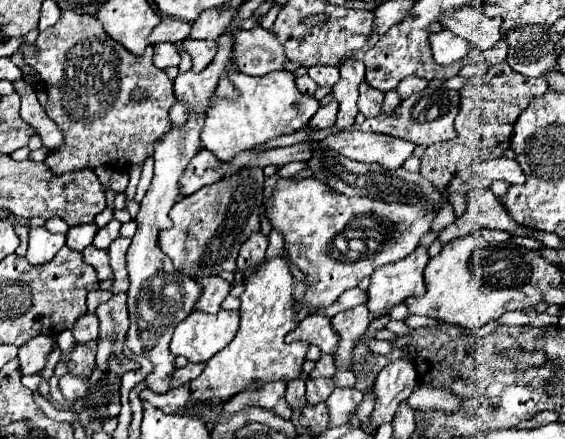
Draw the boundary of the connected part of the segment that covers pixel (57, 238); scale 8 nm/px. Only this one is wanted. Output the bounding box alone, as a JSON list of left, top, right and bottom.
[25,227,65,265]

